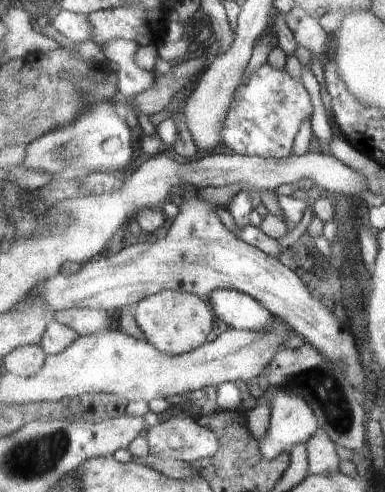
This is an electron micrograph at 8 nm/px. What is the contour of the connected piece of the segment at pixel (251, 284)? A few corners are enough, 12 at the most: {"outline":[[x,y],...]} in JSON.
{"outline":[[188,189],[165,238],[40,283],[55,314],[240,290],[368,375],[339,312]]}

